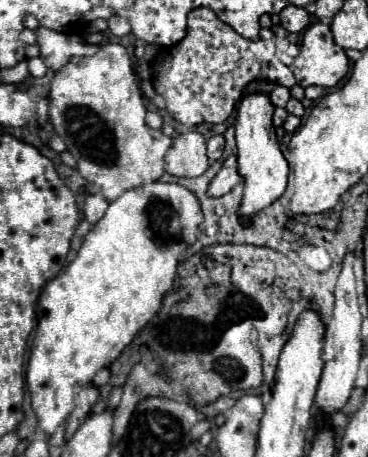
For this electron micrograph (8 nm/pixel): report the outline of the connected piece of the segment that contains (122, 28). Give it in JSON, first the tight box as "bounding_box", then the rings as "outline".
{"bounding_box":[107,16,131,36],"outline":[[[111,16],[107,22],[109,22],[111,34],[115,34],[115,36],[127,36],[131,32],[129,22],[125,18],[121,18],[121,16]]]}

